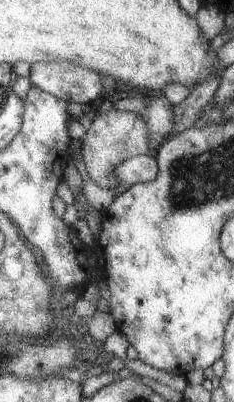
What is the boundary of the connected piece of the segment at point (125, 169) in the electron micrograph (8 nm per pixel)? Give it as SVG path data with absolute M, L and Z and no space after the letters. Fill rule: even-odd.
M132 155L122 161L112 172L115 188L120 182L135 185L145 183L156 178L158 174L157 162L152 155Z

